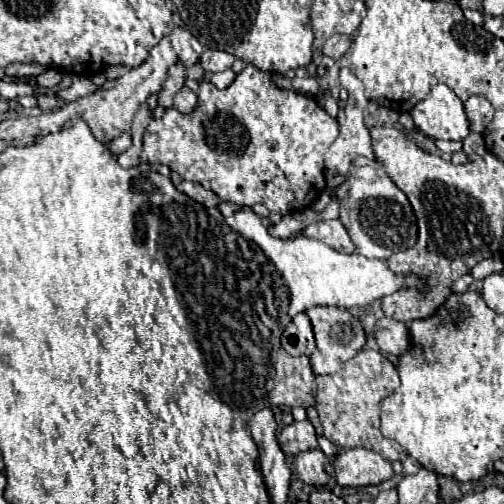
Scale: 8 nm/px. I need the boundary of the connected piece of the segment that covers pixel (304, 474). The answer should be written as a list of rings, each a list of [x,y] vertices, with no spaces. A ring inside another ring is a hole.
[[[318,448],[302,452],[302,454],[296,456],[296,474],[306,484],[324,486],[330,480],[332,472],[334,472],[332,464],[328,462],[326,454]]]

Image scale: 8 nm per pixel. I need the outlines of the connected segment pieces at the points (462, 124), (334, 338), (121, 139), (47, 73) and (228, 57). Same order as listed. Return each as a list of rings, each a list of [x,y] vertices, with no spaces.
[[[438,84],[410,114],[416,126],[434,140],[464,140],[470,134],[464,104],[446,84]]]
[[[314,306],[308,310],[308,316],[314,326],[318,354],[312,354],[312,368],[314,374],[332,374],[336,372],[346,360],[358,354],[366,344],[366,332],[358,318],[354,318],[348,310],[334,308],[334,306]]]
[[[120,134],[118,138],[114,138],[114,140],[108,144],[108,150],[110,150],[112,156],[118,156],[118,154],[126,152],[130,146],[132,146],[130,136],[128,136],[128,134]]]
[[[48,68],[40,76],[36,76],[36,84],[38,86],[54,86],[54,84],[58,84],[62,80],[62,76],[64,76],[62,72],[58,72],[54,68]]]
[[[206,50],[200,56],[200,66],[206,72],[222,72],[222,70],[228,70],[234,64],[234,60],[236,58],[232,54],[228,54],[228,52],[222,52],[222,50]]]

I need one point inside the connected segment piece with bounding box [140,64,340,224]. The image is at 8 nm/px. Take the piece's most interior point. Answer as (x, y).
(253, 142)

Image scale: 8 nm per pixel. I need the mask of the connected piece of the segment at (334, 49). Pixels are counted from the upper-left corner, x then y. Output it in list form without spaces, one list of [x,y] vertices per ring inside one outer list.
[[[334,34],[332,38],[326,40],[322,52],[326,56],[330,56],[332,60],[340,60],[348,52],[350,42],[352,42],[352,36],[348,36],[348,34]]]

